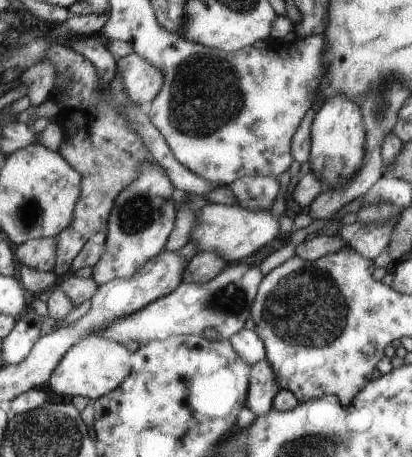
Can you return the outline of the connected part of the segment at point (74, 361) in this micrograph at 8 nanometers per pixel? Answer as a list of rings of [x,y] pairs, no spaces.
[[[96,334],[90,335],[74,344],[62,356],[47,382],[52,391],[59,394],[65,401],[78,395],[97,400],[106,392],[118,388],[124,382],[124,378],[128,378],[132,368],[130,354],[128,348],[114,340],[102,338]]]

